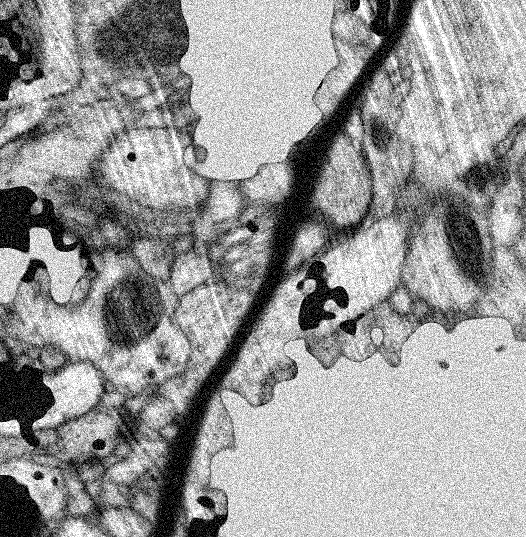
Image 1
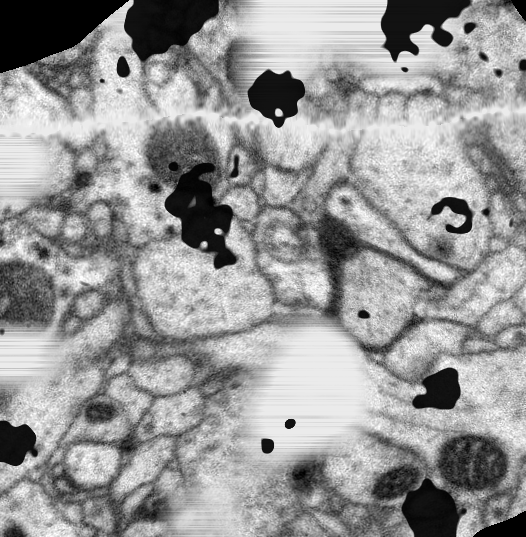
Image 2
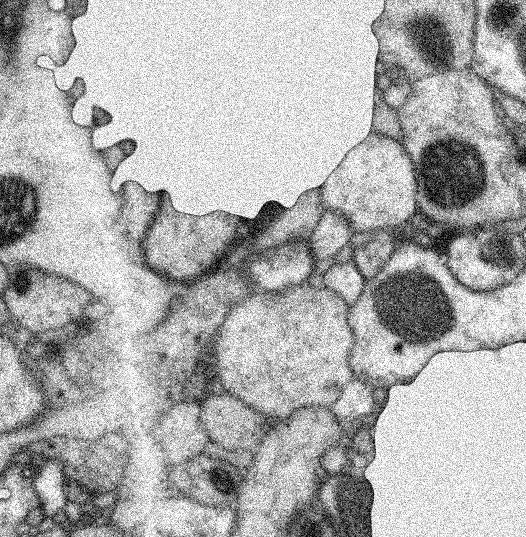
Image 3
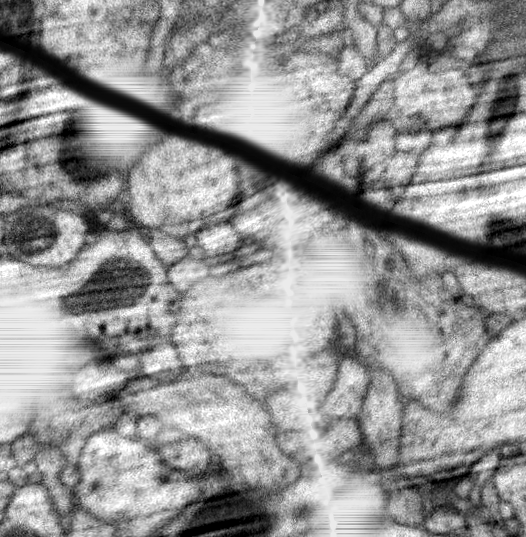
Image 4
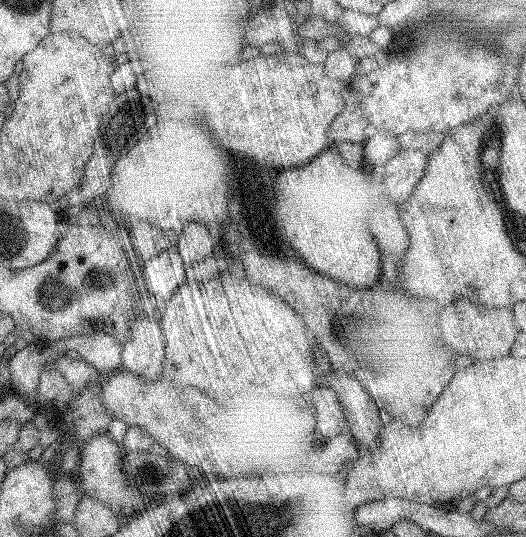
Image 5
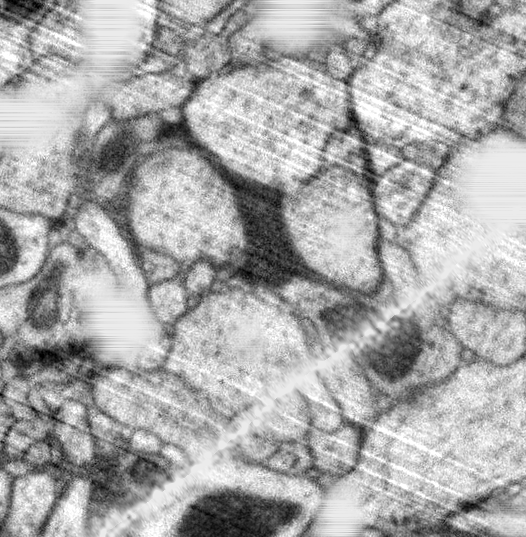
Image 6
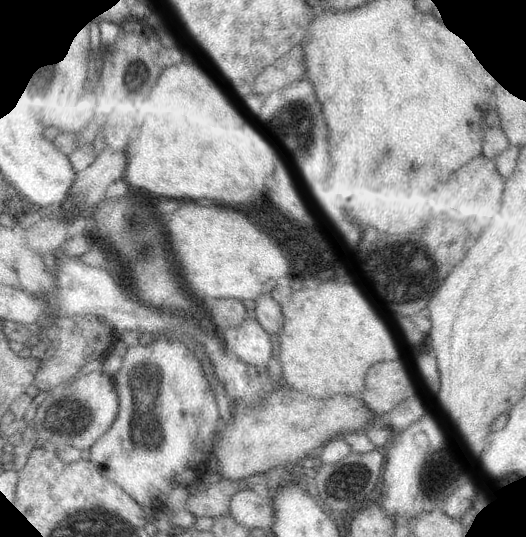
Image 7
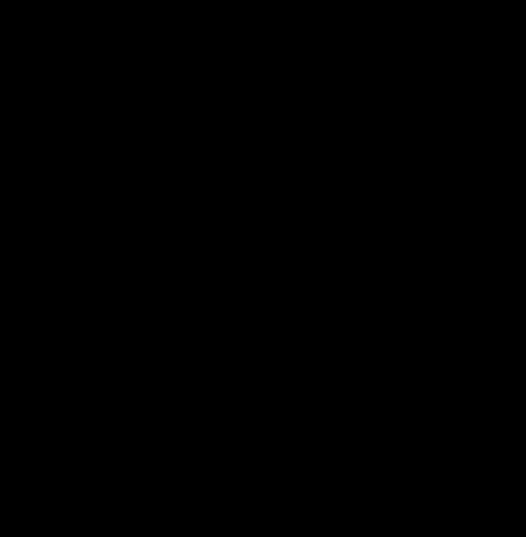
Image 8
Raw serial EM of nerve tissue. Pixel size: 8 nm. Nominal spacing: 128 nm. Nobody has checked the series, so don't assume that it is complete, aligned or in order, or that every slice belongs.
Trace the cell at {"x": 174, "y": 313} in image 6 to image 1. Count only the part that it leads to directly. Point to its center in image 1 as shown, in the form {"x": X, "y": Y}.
{"x": 192, "y": 272}

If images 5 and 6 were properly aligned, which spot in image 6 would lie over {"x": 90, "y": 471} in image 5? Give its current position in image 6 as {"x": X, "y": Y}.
{"x": 102, "y": 477}

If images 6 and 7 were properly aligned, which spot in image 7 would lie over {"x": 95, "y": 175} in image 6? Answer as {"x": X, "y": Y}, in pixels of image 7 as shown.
{"x": 113, "y": 286}

